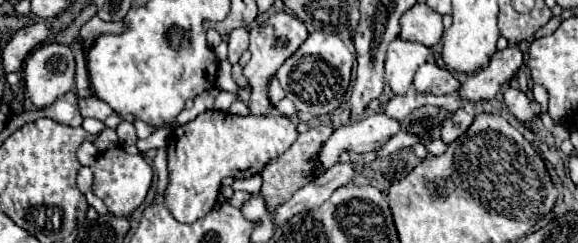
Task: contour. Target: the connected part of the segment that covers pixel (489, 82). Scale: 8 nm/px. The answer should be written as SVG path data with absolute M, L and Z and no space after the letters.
M519 45L497 51L491 57L487 67L469 75L467 83L459 89L461 97L465 97L469 101L479 101L479 99L491 101L491 99L495 99L501 85L511 81L517 75L523 61L525 59L523 59L523 51L519 49Z

